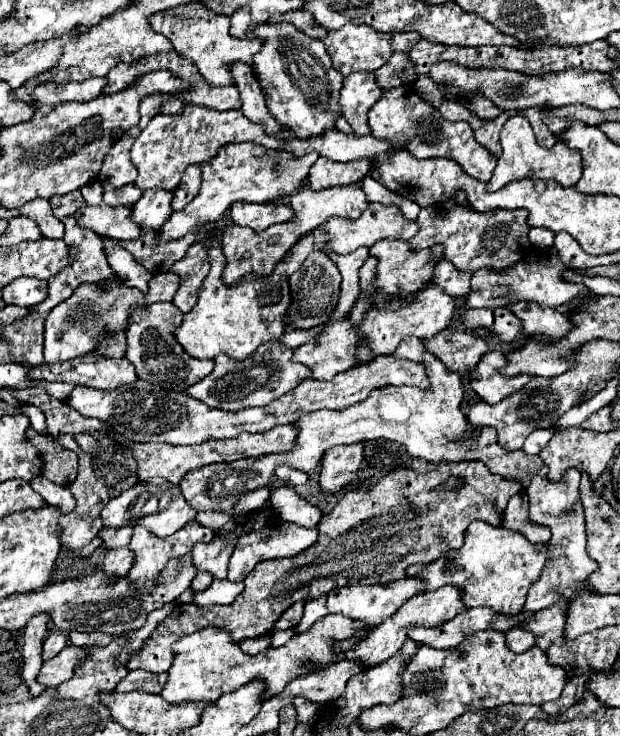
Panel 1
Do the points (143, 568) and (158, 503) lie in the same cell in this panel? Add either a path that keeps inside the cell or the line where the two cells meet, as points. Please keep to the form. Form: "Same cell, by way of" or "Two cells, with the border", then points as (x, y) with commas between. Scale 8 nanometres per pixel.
Two cells, with the border (133, 527), (138, 525), (144, 526), (155, 536), (169, 537), (175, 532), (181, 531), (181, 528), (184, 528), (189, 522), (196, 521)

